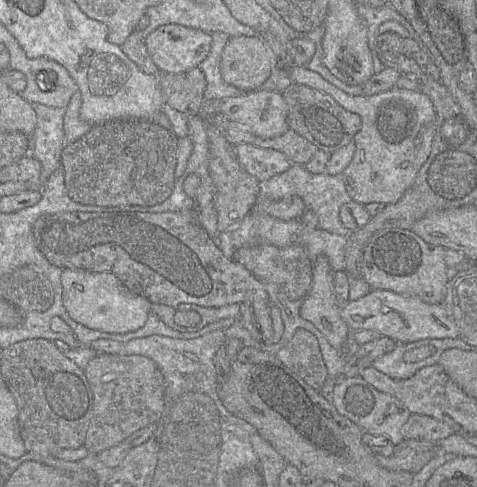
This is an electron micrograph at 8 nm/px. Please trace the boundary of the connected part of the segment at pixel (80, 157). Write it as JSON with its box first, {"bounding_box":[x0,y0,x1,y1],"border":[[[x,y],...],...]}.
{"bounding_box":[62,118,179,207],"border":[[[123,118],[94,125],[79,140],[62,151],[62,169],[68,196],[84,205],[118,207],[122,205],[154,206],[164,202],[175,186],[175,168],[179,138],[152,120]]]}

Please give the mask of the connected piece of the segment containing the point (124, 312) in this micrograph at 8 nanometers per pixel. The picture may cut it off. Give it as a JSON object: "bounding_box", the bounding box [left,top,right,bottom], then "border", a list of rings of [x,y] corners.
{"bounding_box":[61,269,152,334],"border":[[[63,269],[61,274],[62,300],[69,316],[90,329],[124,334],[144,326],[152,303],[130,292],[110,272],[90,272],[82,269]]]}

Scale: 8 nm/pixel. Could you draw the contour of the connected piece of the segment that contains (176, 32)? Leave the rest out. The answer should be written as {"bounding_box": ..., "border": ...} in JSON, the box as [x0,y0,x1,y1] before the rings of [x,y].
{"bounding_box":[146,24,212,74],"border":[[[179,24],[159,26],[146,38],[147,51],[164,74],[197,68],[212,46],[210,33]]]}

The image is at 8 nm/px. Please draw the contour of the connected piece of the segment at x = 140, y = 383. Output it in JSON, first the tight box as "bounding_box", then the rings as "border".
{"bounding_box":[84,353,164,454],"border":[[[98,353],[88,362],[84,374],[93,393],[93,414],[84,443],[89,454],[100,454],[161,418],[164,378],[152,359],[142,355]]]}

